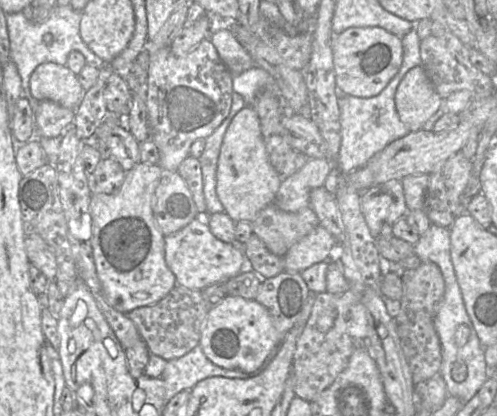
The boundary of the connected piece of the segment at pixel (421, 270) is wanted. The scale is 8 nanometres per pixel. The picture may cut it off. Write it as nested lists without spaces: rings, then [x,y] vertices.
[[[422,262],[415,269],[402,270],[399,273],[404,285],[402,298],[399,301],[385,298],[385,302],[395,320],[397,335],[416,386],[439,375],[442,352],[434,319],[444,297],[445,281],[440,268],[432,262]]]

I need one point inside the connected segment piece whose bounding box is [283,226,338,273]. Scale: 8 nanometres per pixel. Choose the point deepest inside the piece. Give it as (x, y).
(316, 247)

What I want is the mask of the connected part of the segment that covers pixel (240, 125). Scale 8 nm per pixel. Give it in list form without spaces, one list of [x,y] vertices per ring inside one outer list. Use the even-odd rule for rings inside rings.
[[[251,107],[240,110],[231,120],[220,148],[216,194],[224,213],[235,222],[251,222],[267,205],[273,203],[282,177],[269,162],[257,113]]]

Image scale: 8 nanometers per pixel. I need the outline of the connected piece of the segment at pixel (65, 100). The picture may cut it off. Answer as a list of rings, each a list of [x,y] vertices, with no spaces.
[[[46,62],[32,72],[29,92],[38,101],[50,100],[65,108],[75,109],[85,90],[66,65]]]

